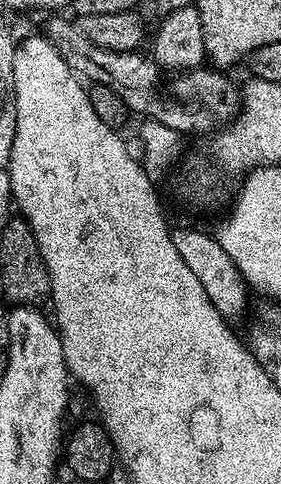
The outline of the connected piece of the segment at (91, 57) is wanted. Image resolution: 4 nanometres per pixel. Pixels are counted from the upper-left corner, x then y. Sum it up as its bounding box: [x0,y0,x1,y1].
[42,16,242,136]

